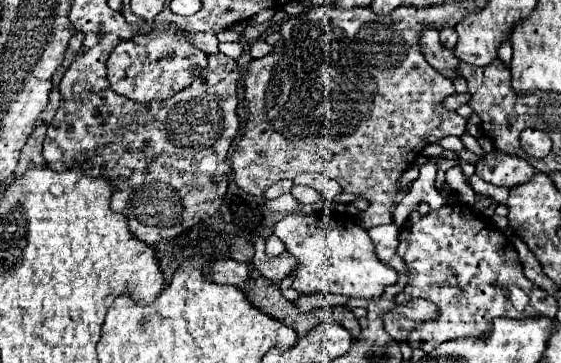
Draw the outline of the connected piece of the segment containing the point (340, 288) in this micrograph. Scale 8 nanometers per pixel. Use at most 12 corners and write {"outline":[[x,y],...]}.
{"outline":[[294,213],[274,235],[292,287],[372,301],[398,281],[352,219]]}

